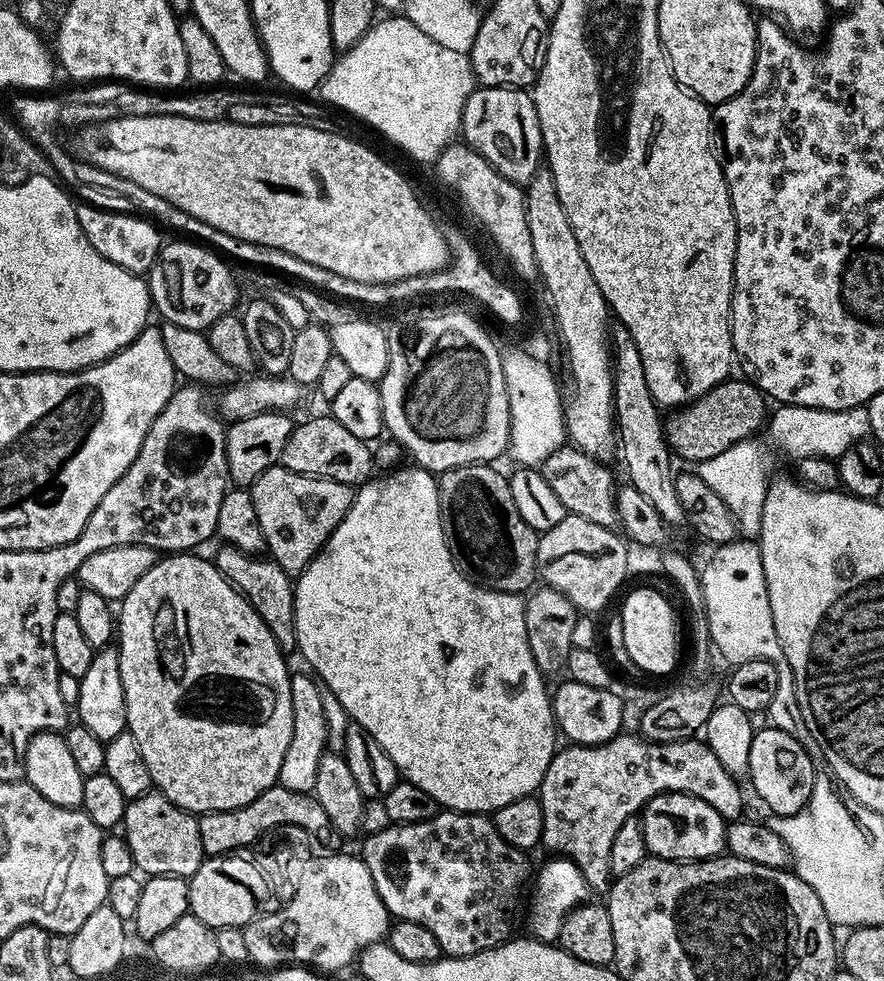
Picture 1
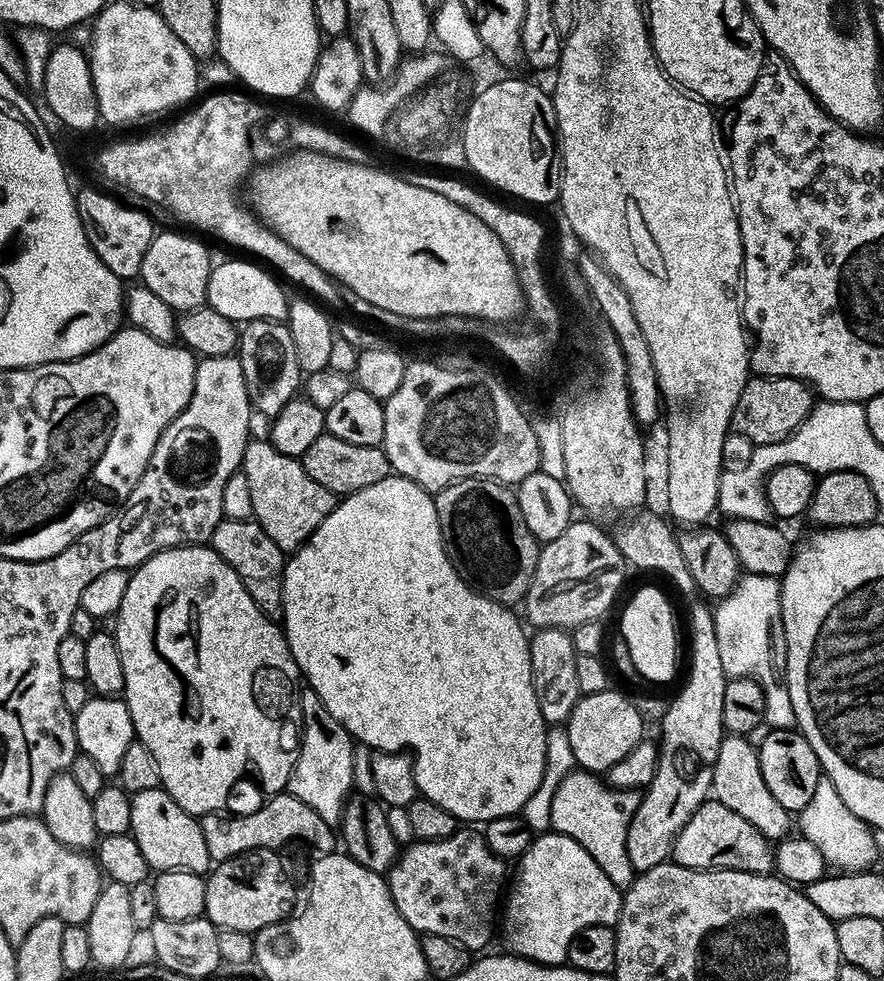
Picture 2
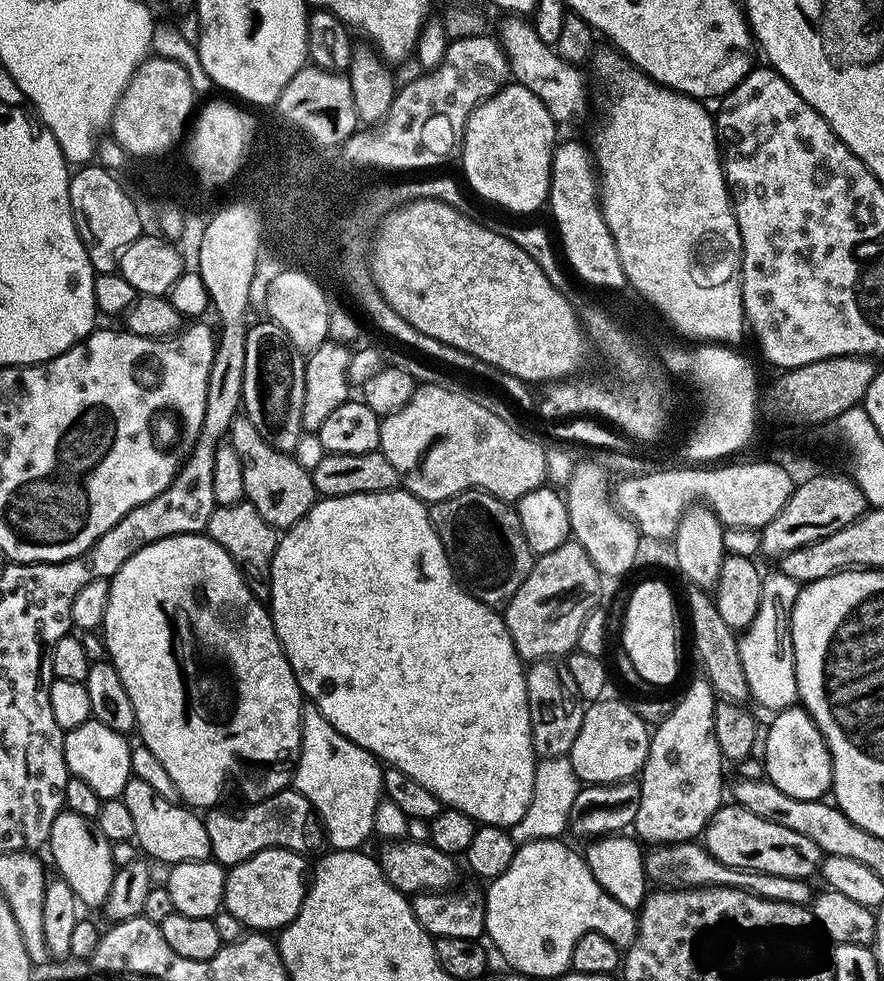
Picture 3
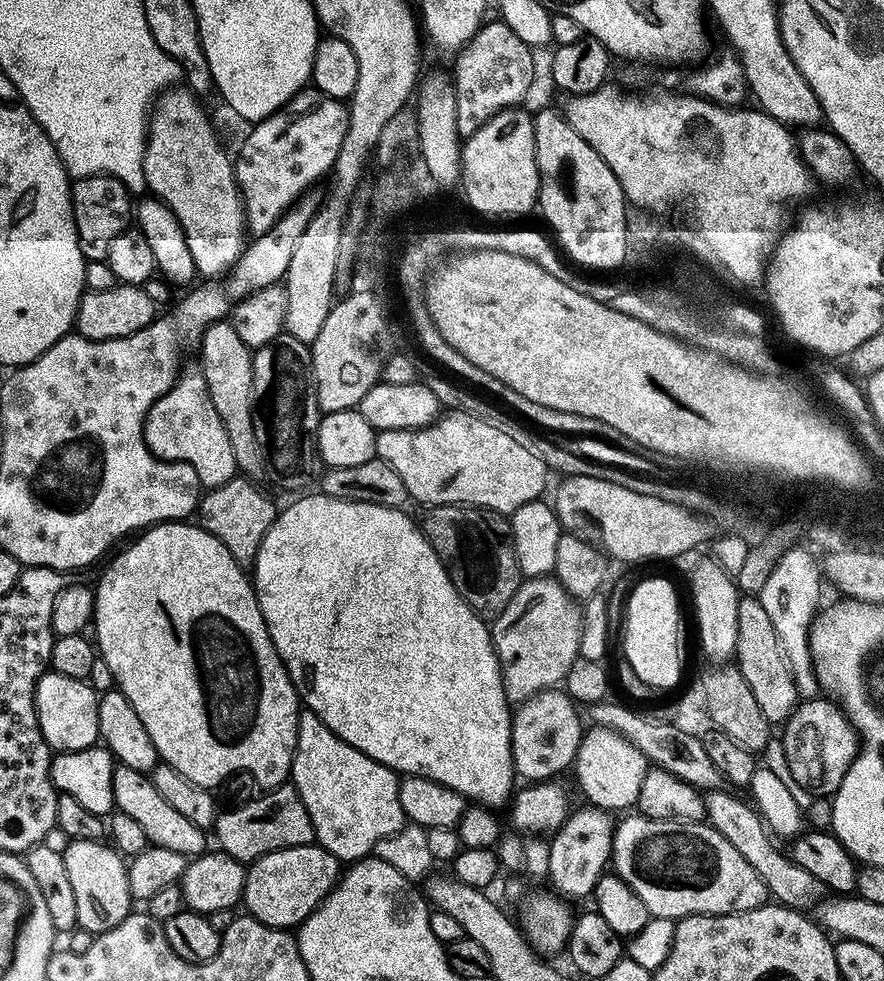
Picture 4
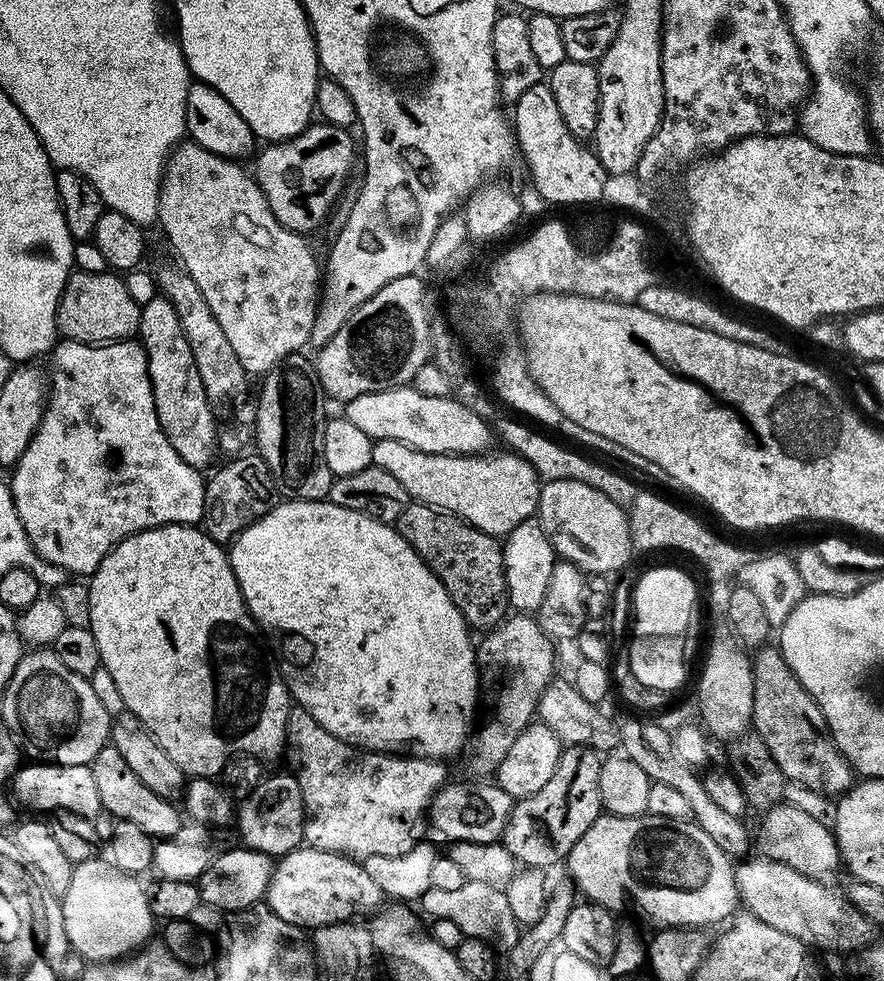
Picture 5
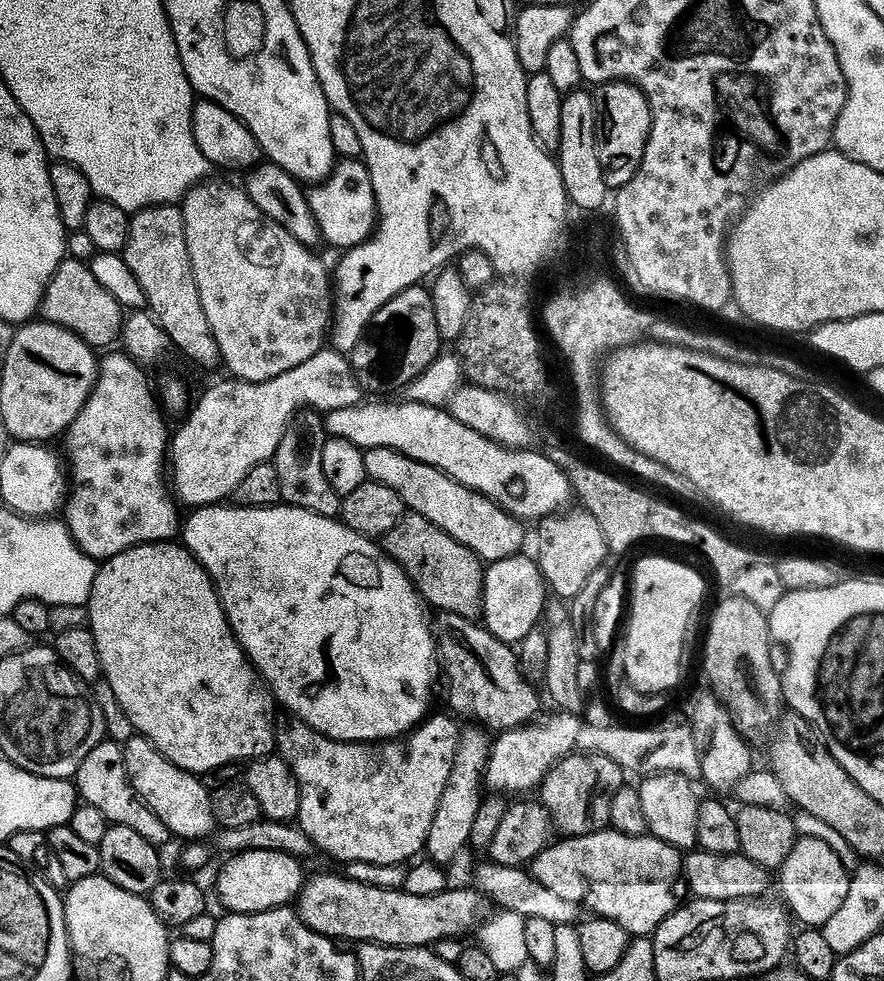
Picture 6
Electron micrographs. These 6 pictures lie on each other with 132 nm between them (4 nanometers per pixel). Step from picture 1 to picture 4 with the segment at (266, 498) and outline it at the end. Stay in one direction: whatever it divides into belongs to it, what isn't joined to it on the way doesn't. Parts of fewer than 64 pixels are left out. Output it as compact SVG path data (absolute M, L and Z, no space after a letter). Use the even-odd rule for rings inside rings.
M225 318L222 320L215 320L204 329L204 333L200 335L198 351L200 351L198 367L206 378L206 386L208 387L208 393L210 394L210 402L214 402L214 410L218 410L218 418L222 418L222 426L226 426L226 438L230 438L230 446L234 446L234 462L236 463L237 469L239 469L241 473L247 474L249 477L256 478L256 475L260 472L260 464L262 468L262 445L260 441L256 439L256 415L252 413L254 410L254 370L252 369L253 349L248 348L246 342L242 342L242 338L238 338L238 330L234 330L231 319Z

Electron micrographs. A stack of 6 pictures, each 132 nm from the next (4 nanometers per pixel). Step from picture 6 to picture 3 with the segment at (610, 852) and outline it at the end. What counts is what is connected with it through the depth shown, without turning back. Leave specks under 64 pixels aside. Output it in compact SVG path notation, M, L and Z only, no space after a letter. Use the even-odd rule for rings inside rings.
M700 842L683 844L661 844L653 847L644 858L644 874L649 885L660 890L670 888L741 888L744 892L753 892L774 902L807 905L813 899L814 888L807 879L786 878L782 874L765 872L747 872L741 868L731 868L718 858L714 858ZM652 852L652 853L651 853Z

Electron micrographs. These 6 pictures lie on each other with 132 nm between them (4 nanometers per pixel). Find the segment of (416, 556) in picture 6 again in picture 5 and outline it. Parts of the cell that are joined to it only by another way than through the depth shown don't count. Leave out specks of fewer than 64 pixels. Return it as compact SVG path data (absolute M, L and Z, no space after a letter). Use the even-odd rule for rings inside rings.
M409 502L406 510L402 510L402 514L397 518L394 527L402 534L402 538L406 538L406 542L410 542L410 546L420 555L422 562L426 562L430 571L440 579L442 586L446 586L454 606L458 606L469 629L491 630L505 619L506 613L504 611L508 612L510 605L508 603L506 574L504 573L504 550L497 537L478 530L472 524L467 524L461 516L455 516L453 512L431 508L430 505L419 502Z

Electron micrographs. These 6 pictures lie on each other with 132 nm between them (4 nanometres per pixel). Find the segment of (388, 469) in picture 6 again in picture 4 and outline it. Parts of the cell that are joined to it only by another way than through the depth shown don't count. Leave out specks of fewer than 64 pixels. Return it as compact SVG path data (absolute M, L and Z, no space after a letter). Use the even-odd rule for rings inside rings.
M445 411L443 415L437 419L435 424L429 424L427 428L407 428L406 430L386 430L385 432L376 433L376 456L384 460L390 466L394 466L394 471L398 473L398 478L402 478L402 482L406 482L406 490L409 497L413 501L421 500L424 506L435 506L437 504L470 504L474 508L489 508L491 512L501 514L511 514L514 510L518 510L518 506L526 506L526 502L541 499L544 488L544 475L546 469L534 454L523 446L518 446L510 435L506 434L504 429L498 426L490 426L489 423L482 422L481 418L472 417L466 412Z

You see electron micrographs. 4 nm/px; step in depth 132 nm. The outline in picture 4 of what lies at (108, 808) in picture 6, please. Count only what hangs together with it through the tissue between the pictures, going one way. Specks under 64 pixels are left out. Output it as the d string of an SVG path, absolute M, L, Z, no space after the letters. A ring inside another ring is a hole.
M117 763L112 769L112 789L116 803L115 811L135 818L146 833L149 845L178 851L187 858L204 855L209 847L208 840L204 837L207 836L205 829L194 826L194 822L189 822L179 810L174 810L174 806L170 806L170 802L166 802L166 798L162 798L162 794L154 790L151 775L130 770L130 766Z

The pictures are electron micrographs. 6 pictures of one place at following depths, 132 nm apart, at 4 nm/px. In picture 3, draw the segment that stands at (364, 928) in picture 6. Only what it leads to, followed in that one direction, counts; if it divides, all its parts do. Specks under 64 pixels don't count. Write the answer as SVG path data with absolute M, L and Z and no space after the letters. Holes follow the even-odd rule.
M267 848L240 864L231 865L224 877L223 911L233 915L248 930L268 934L285 928L298 914L308 893L310 864L304 859L302 852Z

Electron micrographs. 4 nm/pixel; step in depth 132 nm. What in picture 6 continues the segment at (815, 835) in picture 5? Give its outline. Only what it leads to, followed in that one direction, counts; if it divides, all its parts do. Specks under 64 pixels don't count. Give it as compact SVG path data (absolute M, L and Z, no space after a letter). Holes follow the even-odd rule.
M810 836L797 837L790 854L778 868L778 874L781 899L791 915L805 927L822 928L834 916L846 898L851 880L849 869L836 852L820 837Z

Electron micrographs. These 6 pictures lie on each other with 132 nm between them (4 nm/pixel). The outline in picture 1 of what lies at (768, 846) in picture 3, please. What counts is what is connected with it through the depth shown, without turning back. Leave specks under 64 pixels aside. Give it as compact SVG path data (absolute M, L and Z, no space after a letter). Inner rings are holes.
M659 792L657 796L651 796L644 805L642 811L639 813L638 819L640 821L640 829L644 835L644 847L649 853L663 860L682 860L691 862L693 860L710 860L713 857L721 855L726 848L726 821L724 817L718 814L718 810L714 810L714 806L710 806L710 802L702 802L702 798L691 796L685 792Z

